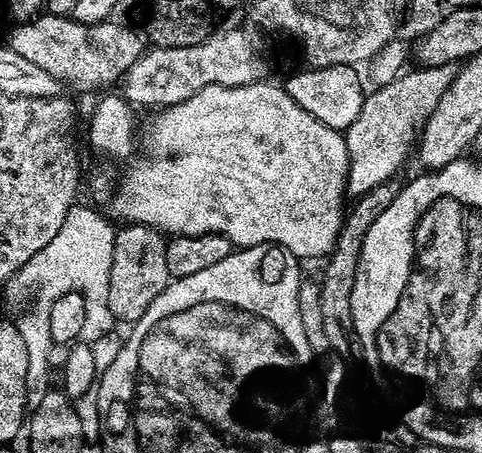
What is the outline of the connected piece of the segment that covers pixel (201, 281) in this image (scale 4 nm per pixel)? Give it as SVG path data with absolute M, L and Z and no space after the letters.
M279 244L236 248L216 264L200 272L190 272L186 281L176 286L170 304L174 312L182 312L199 302L224 302L237 310L257 314L278 328L289 351L297 352L302 347L303 354L308 356L312 352L312 342L304 327L305 311L292 310L292 282L302 282L299 265L296 255Z

